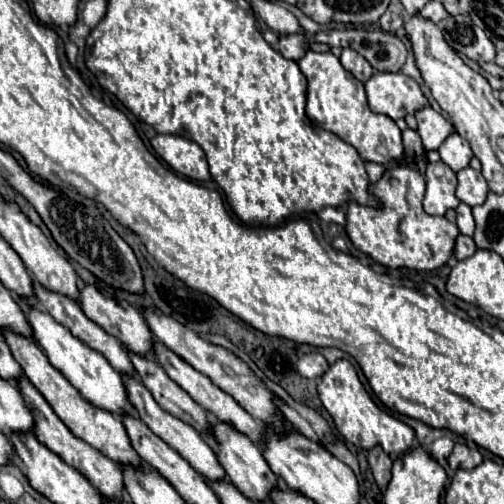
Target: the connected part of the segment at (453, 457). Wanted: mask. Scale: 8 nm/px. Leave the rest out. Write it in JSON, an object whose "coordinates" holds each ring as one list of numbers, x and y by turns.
{"coordinates":[[456,444,452,454,448,456,448,464,452,470,458,470,458,468,472,470,482,464,482,454,474,448,468,448,466,444]]}

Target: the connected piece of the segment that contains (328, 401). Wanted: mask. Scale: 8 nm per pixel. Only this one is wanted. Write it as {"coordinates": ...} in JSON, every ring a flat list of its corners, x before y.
{"coordinates":[[338,360,336,364,330,366,330,370,322,376,322,380,318,384,318,396,320,396,326,412,332,416,338,432,354,446,370,450,382,442,382,448,386,454,406,452,412,448,416,432,372,402,370,394,364,390,362,382,358,380,356,368,348,360]]}

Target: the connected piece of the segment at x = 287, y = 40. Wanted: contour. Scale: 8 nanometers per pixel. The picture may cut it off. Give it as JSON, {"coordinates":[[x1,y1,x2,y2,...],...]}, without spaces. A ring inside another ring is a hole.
{"coordinates":[[288,34,288,36,280,36,280,42,276,46,276,50,288,58,298,62,302,54,306,54,306,50,310,48,310,40,306,34]]}

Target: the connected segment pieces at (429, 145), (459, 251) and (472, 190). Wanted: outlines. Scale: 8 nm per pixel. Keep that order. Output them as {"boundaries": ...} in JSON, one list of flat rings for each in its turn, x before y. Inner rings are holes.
{"boundaries":[[[430,106,418,110,416,120,418,120,418,134,426,150,438,150,442,142,454,132,454,126,450,124,450,120,434,112]],[[458,236,458,240,456,240,456,248,454,248,454,256,458,258,458,260,466,260,466,258,470,258,474,252,478,250,478,246,476,246,476,242,470,238,470,236]],[[466,168,458,172,458,188,456,188,456,198,468,206,478,206,486,202,488,196,488,186,486,180,482,178,480,172]]]}

